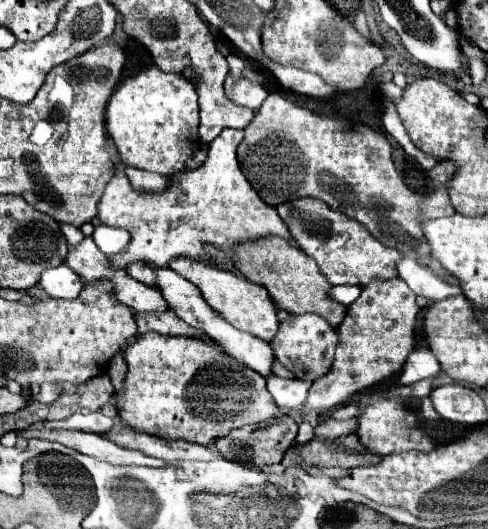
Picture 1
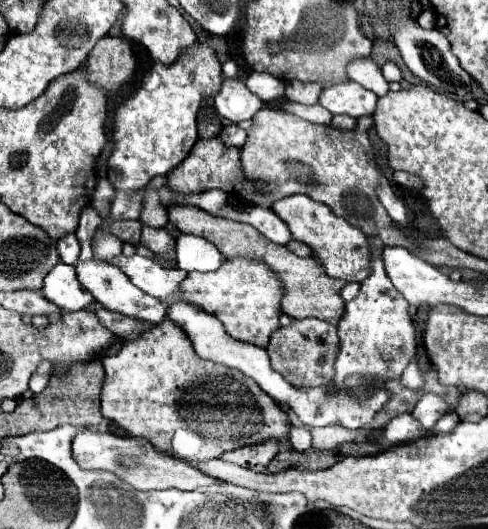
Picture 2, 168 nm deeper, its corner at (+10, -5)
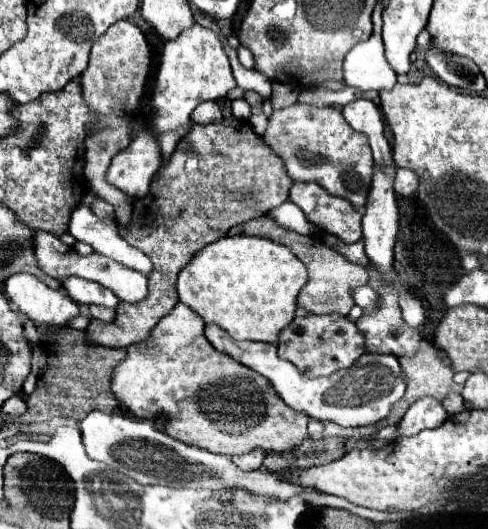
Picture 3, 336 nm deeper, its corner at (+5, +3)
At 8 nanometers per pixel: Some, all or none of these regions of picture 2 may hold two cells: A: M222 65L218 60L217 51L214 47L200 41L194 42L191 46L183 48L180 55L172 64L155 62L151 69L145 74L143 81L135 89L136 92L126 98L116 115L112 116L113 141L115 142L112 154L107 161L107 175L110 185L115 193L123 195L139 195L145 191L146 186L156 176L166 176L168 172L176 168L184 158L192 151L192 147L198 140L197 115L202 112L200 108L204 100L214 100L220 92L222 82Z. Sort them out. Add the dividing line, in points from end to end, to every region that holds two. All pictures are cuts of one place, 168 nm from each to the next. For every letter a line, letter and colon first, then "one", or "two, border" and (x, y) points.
A: one

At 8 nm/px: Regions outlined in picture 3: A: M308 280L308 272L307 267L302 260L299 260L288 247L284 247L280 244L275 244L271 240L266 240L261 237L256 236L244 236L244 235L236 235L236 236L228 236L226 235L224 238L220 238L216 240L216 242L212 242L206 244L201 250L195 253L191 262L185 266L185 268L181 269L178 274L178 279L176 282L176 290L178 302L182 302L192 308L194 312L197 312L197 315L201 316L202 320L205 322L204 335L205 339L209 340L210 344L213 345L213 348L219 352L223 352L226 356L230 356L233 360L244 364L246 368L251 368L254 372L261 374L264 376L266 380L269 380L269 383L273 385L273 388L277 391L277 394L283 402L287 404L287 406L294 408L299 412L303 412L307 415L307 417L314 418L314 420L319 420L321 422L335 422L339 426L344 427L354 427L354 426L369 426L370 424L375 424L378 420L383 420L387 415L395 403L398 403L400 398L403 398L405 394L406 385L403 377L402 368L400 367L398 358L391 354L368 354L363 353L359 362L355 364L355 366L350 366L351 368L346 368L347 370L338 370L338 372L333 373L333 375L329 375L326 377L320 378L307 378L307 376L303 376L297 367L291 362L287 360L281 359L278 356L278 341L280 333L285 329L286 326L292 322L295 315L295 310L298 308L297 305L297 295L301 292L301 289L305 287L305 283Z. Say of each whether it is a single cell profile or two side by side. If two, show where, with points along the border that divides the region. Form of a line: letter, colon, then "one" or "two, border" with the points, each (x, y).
A: two, border (206, 325), (208, 323), (217, 323), (237, 340), (256, 340), (274, 342), (276, 344)

